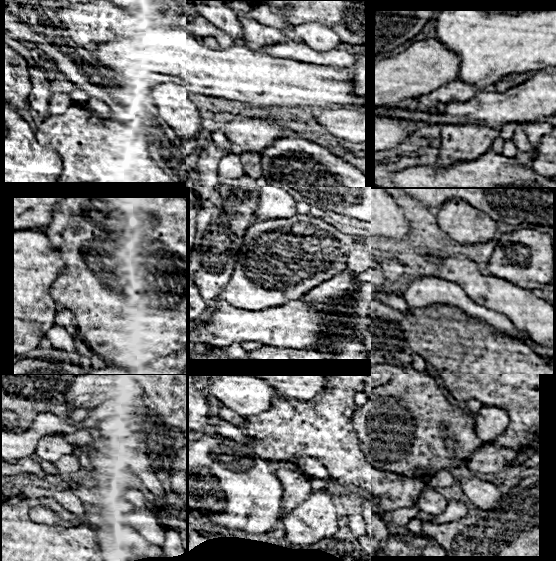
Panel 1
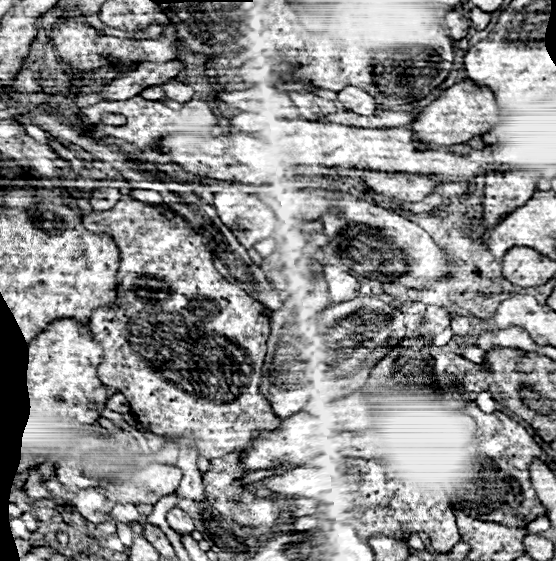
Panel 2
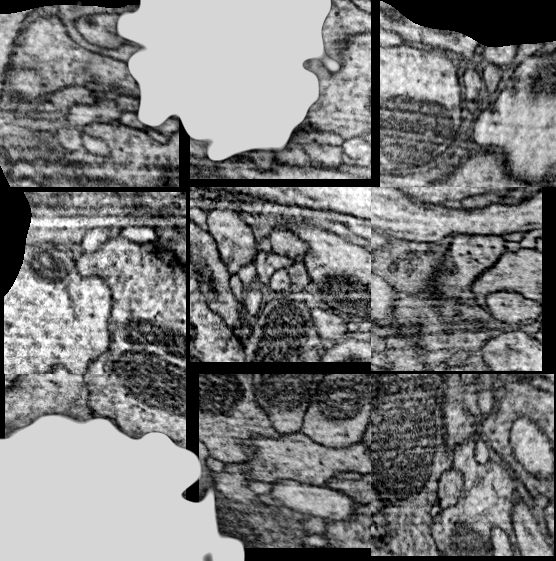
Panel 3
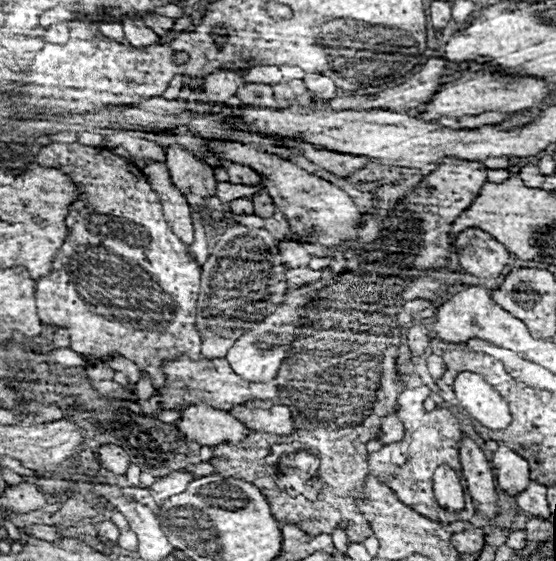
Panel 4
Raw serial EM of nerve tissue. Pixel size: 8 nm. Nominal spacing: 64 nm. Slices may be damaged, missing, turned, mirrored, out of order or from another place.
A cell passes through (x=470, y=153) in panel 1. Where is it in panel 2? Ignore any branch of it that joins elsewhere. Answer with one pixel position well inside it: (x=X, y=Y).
(x=505, y=192)

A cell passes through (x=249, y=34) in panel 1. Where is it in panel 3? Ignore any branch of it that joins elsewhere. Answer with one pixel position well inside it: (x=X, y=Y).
(x=321, y=156)

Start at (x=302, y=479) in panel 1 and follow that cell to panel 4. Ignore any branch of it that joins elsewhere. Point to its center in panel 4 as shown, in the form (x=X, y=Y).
(x=296, y=545)

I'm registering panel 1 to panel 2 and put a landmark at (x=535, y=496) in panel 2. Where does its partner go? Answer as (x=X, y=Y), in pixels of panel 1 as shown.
(x=438, y=448)

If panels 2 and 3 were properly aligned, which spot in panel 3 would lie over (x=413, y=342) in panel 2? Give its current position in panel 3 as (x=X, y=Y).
(x=408, y=385)

